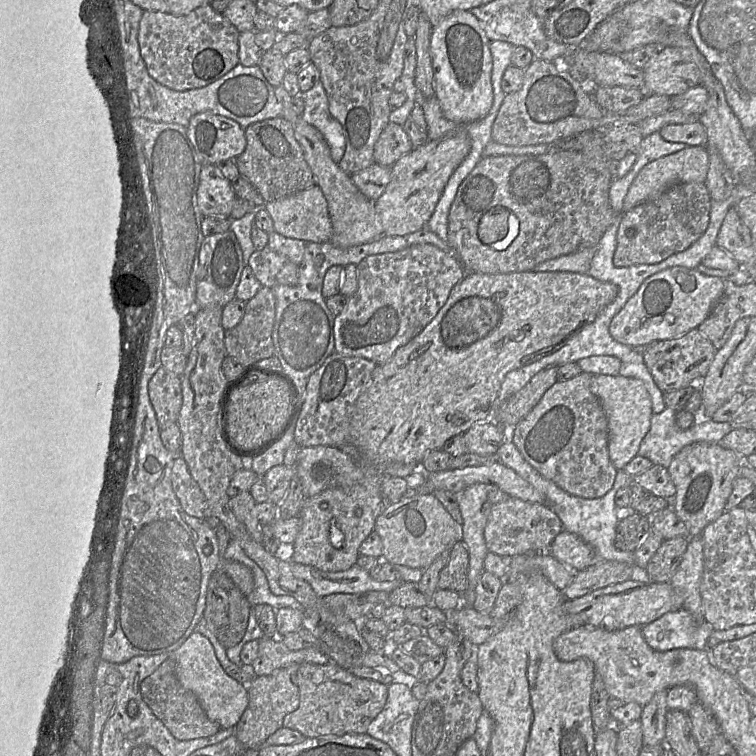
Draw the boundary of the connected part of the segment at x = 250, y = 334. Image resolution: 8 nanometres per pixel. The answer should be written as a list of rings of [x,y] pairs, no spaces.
[[[261,286],[255,296],[246,302],[245,313],[241,321],[234,328],[225,331],[226,356],[242,364],[244,369],[257,366],[259,361],[274,356],[272,332],[275,311],[275,296],[272,288]]]

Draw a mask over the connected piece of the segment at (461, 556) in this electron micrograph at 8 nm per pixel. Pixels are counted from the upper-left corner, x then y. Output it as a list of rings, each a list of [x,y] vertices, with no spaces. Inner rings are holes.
[[[457,541],[450,550],[447,565],[441,570],[437,589],[463,594],[468,584],[469,553],[462,541]]]

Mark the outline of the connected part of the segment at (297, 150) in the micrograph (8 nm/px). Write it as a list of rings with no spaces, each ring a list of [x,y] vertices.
[[[279,116],[253,123],[245,128],[246,147],[235,158],[241,176],[257,189],[266,203],[291,196],[315,184],[292,124]]]

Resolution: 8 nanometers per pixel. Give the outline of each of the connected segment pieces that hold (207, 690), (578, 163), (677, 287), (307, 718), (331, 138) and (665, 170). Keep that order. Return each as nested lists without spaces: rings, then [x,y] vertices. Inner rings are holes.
[[[193,631],[173,652],[176,676],[197,698],[207,717],[221,729],[234,728],[248,705],[247,686],[229,677],[220,666],[212,645],[203,635]]]
[[[551,148],[547,153],[543,155],[509,155],[484,157],[458,187],[455,199],[452,203],[448,216],[447,244],[453,251],[456,258],[462,264],[466,273],[482,274],[508,274],[512,272],[530,271],[533,270],[538,264],[546,260],[550,260],[567,254],[572,254],[585,248],[597,247],[603,234],[605,233],[607,228],[616,220],[618,215],[618,213],[616,213],[611,207],[609,199],[609,190],[613,180],[615,179],[615,163],[617,162],[618,161],[610,161],[607,159],[589,158],[587,155],[583,155],[582,153],[577,151],[568,151],[565,149],[556,148]],[[501,209],[506,209],[517,217],[519,221],[519,233],[508,248],[502,251],[497,251],[491,247],[493,243],[488,245],[481,242],[478,237],[478,225],[482,216],[485,213]]]
[[[674,266],[657,272],[643,281],[637,292],[613,317],[610,334],[616,341],[631,347],[683,336],[707,318],[723,295],[725,286],[726,280],[705,275],[696,268]]]
[[[333,662],[326,665],[302,663],[291,681],[299,690],[299,706],[283,718],[282,724],[306,738],[364,734],[387,699],[388,685],[355,677]]]
[[[316,82],[310,90],[301,93],[301,98],[304,101],[302,119],[323,135],[332,159],[339,163],[345,153],[345,137],[340,125],[336,123],[337,119],[326,111],[328,99],[322,85]]]
[[[690,146],[663,156],[645,165],[637,174],[624,198],[623,212],[654,199],[669,187],[678,183],[706,183],[709,168],[709,153],[706,146]]]

